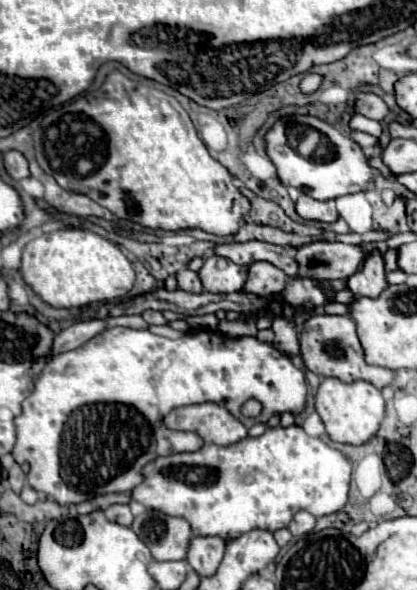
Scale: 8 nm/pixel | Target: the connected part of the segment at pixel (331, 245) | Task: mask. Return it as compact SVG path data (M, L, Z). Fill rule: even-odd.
M316 240L310 244L304 244L300 248L296 248L294 258L298 262L298 272L296 278L310 278L316 282L326 282L326 280L348 280L360 266L360 262L364 260L364 252L360 250L360 246L352 246L352 244L342 244L342 242L326 242L326 240Z

